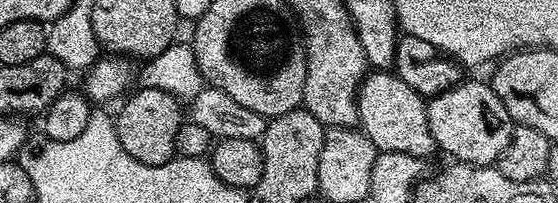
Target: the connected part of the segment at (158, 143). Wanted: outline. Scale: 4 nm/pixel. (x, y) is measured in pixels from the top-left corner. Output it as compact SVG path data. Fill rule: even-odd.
M138 87L136 91L124 97L117 116L115 112L117 137L119 142L123 142L123 150L127 150L134 165L158 168L174 159L175 138L183 123L183 104L167 94L167 90Z

